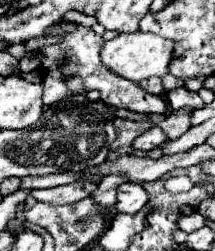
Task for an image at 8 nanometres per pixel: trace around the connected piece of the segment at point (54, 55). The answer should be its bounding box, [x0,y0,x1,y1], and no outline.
[41,26,167,114]

